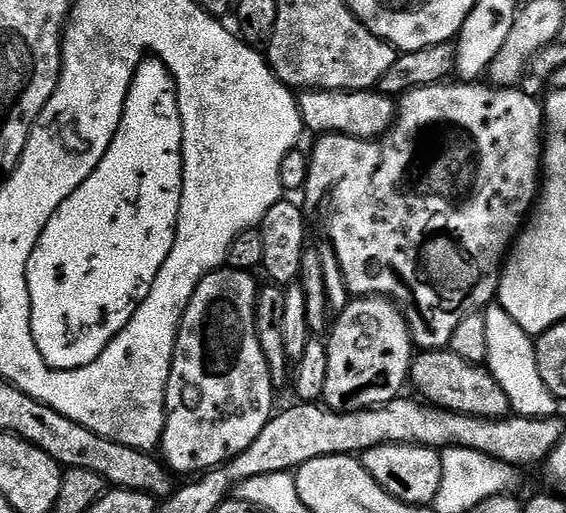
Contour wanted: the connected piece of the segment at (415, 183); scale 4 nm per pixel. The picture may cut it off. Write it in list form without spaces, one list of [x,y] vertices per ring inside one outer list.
[[[448,80],[443,84],[410,90],[398,102],[402,117],[380,137],[352,138],[348,134],[322,134],[315,139],[316,147],[310,150],[306,195],[310,201],[320,202],[320,218],[335,246],[334,253],[340,260],[349,295],[383,296],[395,300],[409,311],[412,309],[416,314],[409,313],[407,320],[412,328],[412,341],[421,351],[445,349],[451,343],[458,324],[462,324],[466,316],[483,311],[497,297],[504,263],[538,201],[538,191],[542,186],[542,159],[546,145],[545,107],[534,95],[527,94],[521,88],[484,84],[480,80]]]

